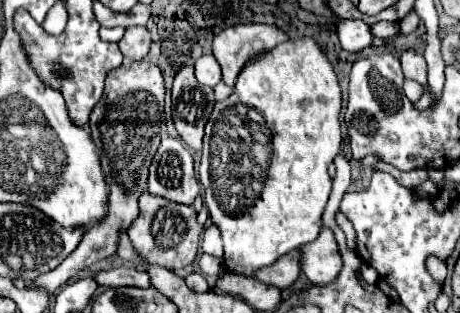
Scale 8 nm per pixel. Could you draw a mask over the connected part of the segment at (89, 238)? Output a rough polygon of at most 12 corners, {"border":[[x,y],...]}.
{"border":[[145,59],[107,73],[89,119],[107,217],[31,287],[55,293],[117,253],[167,131]]}

